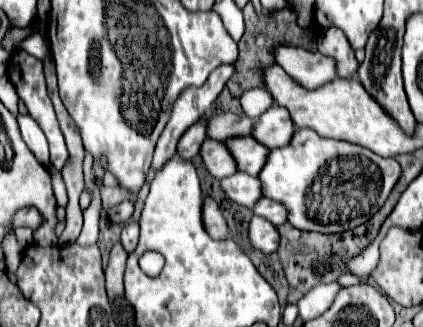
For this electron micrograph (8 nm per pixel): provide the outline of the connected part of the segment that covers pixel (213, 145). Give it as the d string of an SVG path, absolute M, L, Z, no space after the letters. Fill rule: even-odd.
M205 140L201 144L201 150L199 150L201 158L203 158L203 164L207 168L207 172L215 178L225 178L225 176L231 176L235 174L235 164L233 164L233 158L229 156L227 148L223 148L223 142L217 142L217 140Z

